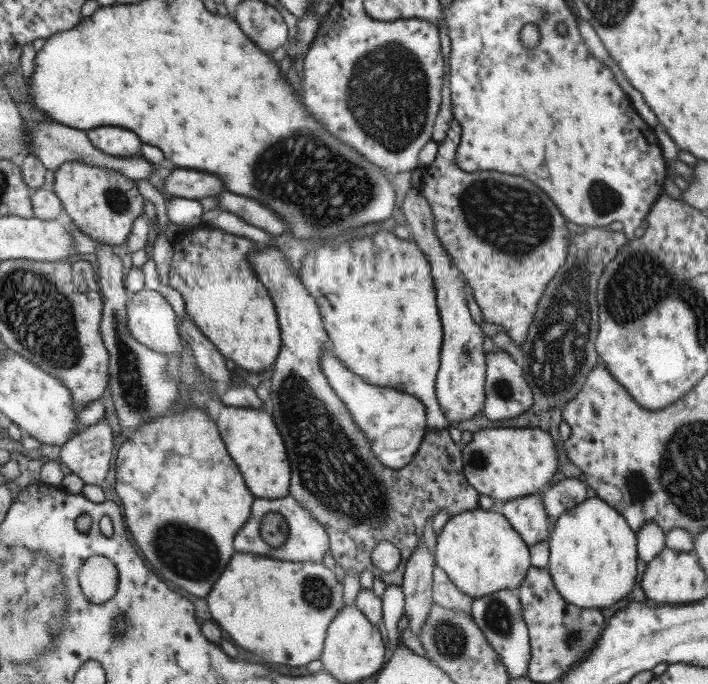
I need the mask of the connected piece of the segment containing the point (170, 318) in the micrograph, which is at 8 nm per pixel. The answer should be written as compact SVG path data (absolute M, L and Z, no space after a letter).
M141 290L134 293L128 303L128 317L130 320L131 332L139 342L150 346L153 350L165 353L169 359L179 356L182 358L184 346L182 345L182 336L177 329L177 316L169 300L161 294L151 290Z

